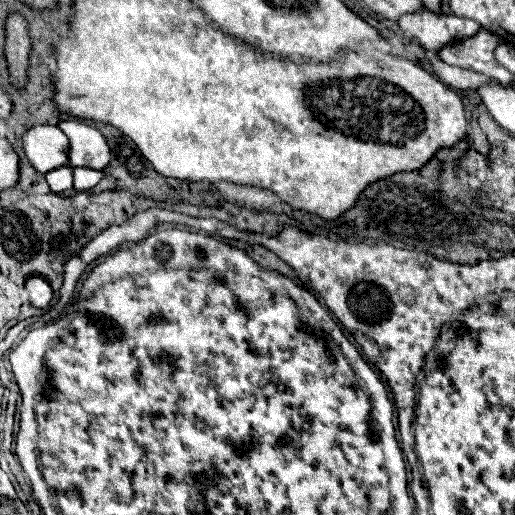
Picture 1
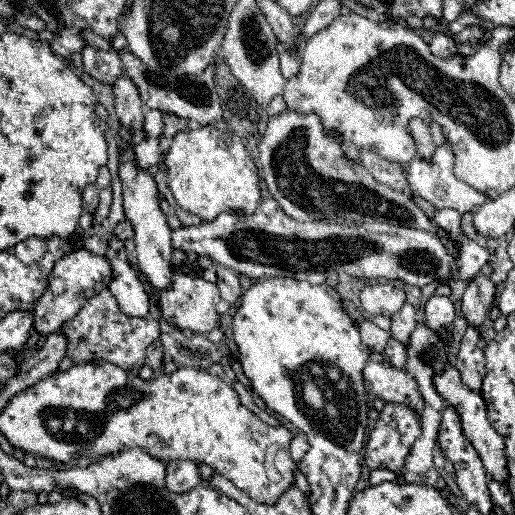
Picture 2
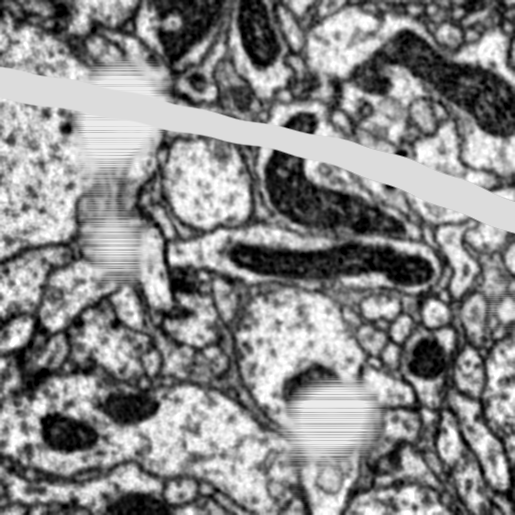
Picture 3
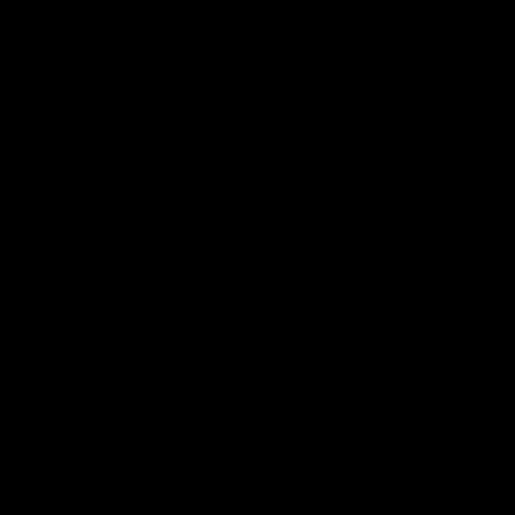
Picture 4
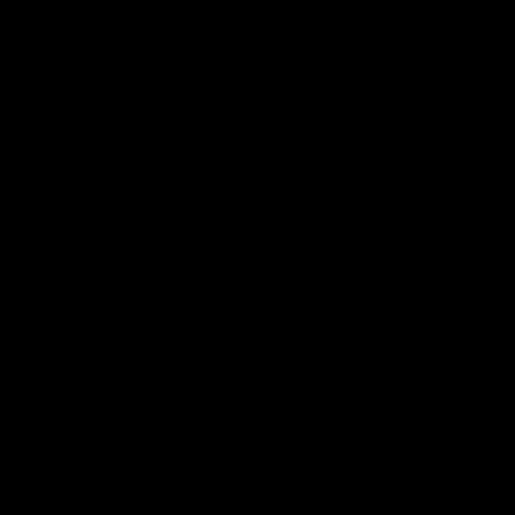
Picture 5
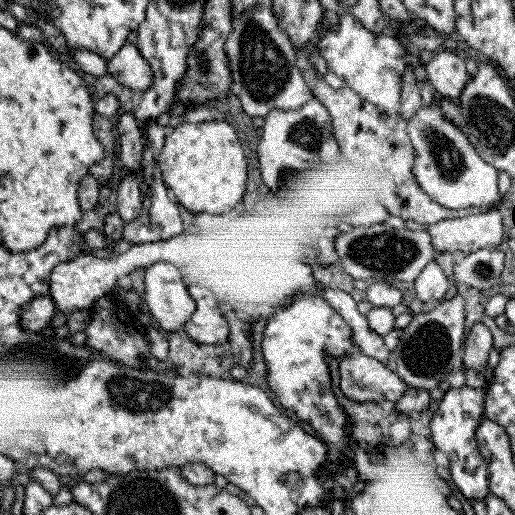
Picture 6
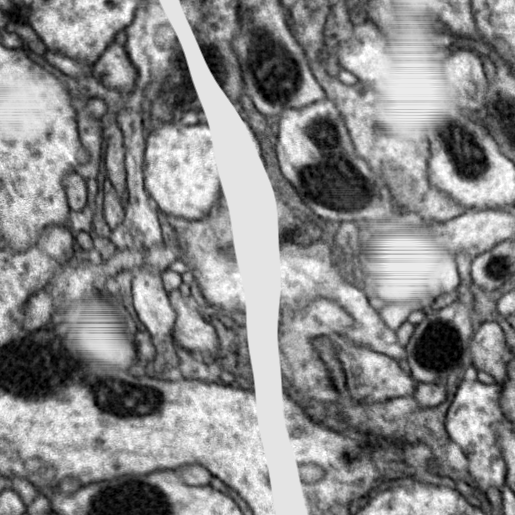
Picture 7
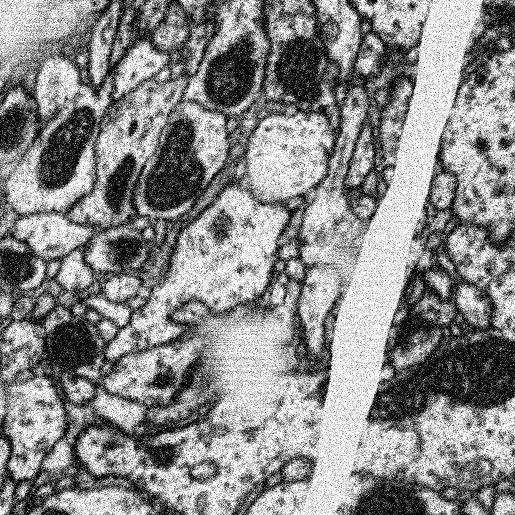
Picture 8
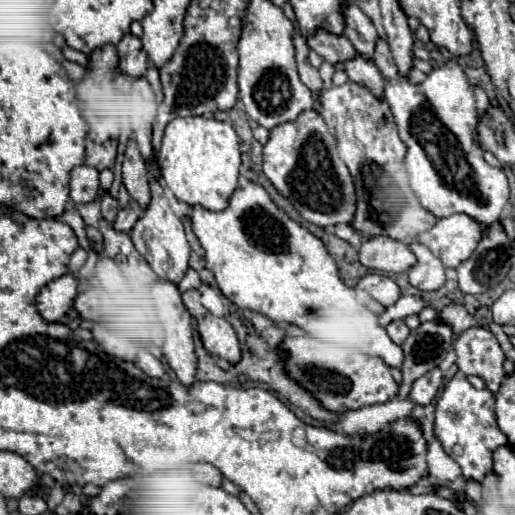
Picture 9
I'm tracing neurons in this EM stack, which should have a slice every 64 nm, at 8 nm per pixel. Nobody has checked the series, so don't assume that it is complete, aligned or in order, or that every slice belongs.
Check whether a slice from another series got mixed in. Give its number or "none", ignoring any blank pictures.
1

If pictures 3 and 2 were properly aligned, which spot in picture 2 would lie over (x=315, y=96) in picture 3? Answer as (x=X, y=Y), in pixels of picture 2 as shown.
(x=312, y=105)

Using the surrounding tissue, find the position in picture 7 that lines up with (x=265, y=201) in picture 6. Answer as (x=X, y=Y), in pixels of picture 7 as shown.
(x=284, y=196)

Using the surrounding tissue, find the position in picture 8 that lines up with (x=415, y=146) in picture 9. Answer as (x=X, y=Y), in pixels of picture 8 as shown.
(x=89, y=143)

